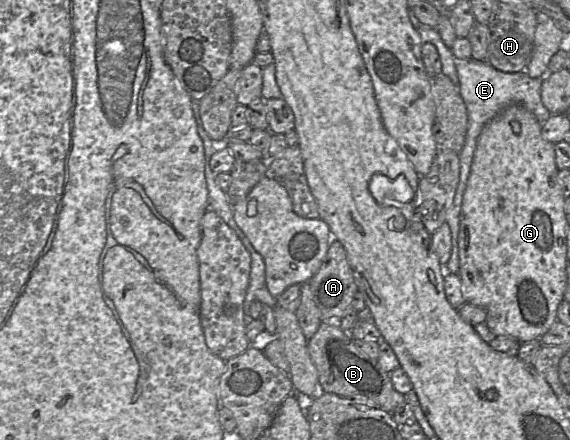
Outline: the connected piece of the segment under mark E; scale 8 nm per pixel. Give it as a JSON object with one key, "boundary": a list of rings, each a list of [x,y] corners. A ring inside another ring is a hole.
{"boundary":[[[454,57],[455,66],[459,79],[460,95],[467,109],[467,132],[462,150],[459,153],[460,173],[459,181],[454,195],[452,205],[447,210],[445,222],[450,227],[452,237],[451,256],[445,265],[441,264],[443,276],[449,273],[459,273],[459,254],[458,254],[458,232],[459,220],[462,205],[462,198],[466,188],[467,179],[470,173],[471,162],[476,147],[477,138],[484,126],[496,117],[503,108],[513,102],[524,105],[528,110],[540,116],[542,125],[551,116],[551,113],[541,101],[540,91],[544,78],[531,78],[524,71],[515,73],[501,72],[492,67],[487,61],[476,61],[473,59],[462,60]]]}

